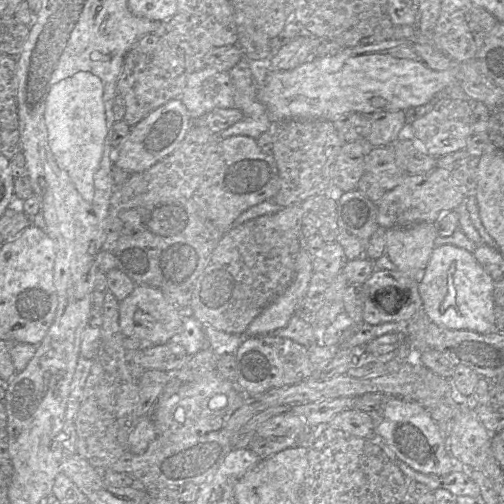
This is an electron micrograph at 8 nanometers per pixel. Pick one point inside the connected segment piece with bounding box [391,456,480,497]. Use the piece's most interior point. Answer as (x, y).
(457, 482)

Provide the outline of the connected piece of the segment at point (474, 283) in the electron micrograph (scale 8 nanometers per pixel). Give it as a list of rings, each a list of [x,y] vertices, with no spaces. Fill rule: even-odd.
[[[451,244],[436,246],[427,266],[419,276],[422,308],[436,325],[478,333],[496,331],[493,282],[472,252]]]

